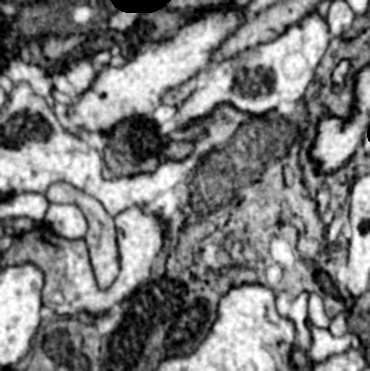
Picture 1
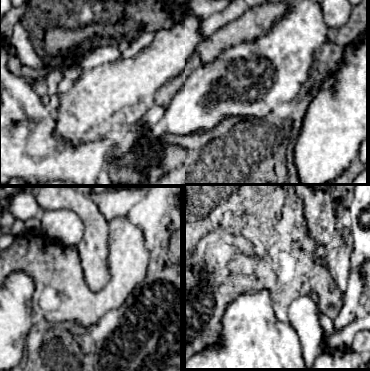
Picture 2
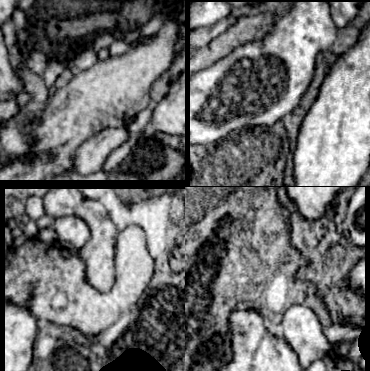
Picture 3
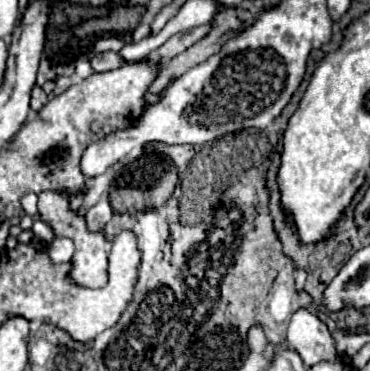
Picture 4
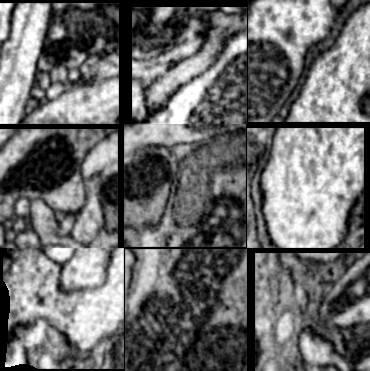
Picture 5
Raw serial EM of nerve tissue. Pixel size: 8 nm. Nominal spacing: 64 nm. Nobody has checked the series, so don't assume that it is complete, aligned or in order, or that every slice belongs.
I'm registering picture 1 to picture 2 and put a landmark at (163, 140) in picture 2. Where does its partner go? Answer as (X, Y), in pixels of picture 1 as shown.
(163, 142)

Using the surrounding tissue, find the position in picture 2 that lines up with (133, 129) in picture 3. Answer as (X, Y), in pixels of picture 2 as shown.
(134, 133)

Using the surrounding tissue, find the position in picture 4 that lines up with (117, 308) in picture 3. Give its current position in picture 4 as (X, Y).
(113, 305)

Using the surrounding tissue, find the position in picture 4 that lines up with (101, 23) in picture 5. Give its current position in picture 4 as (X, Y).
(106, 20)

